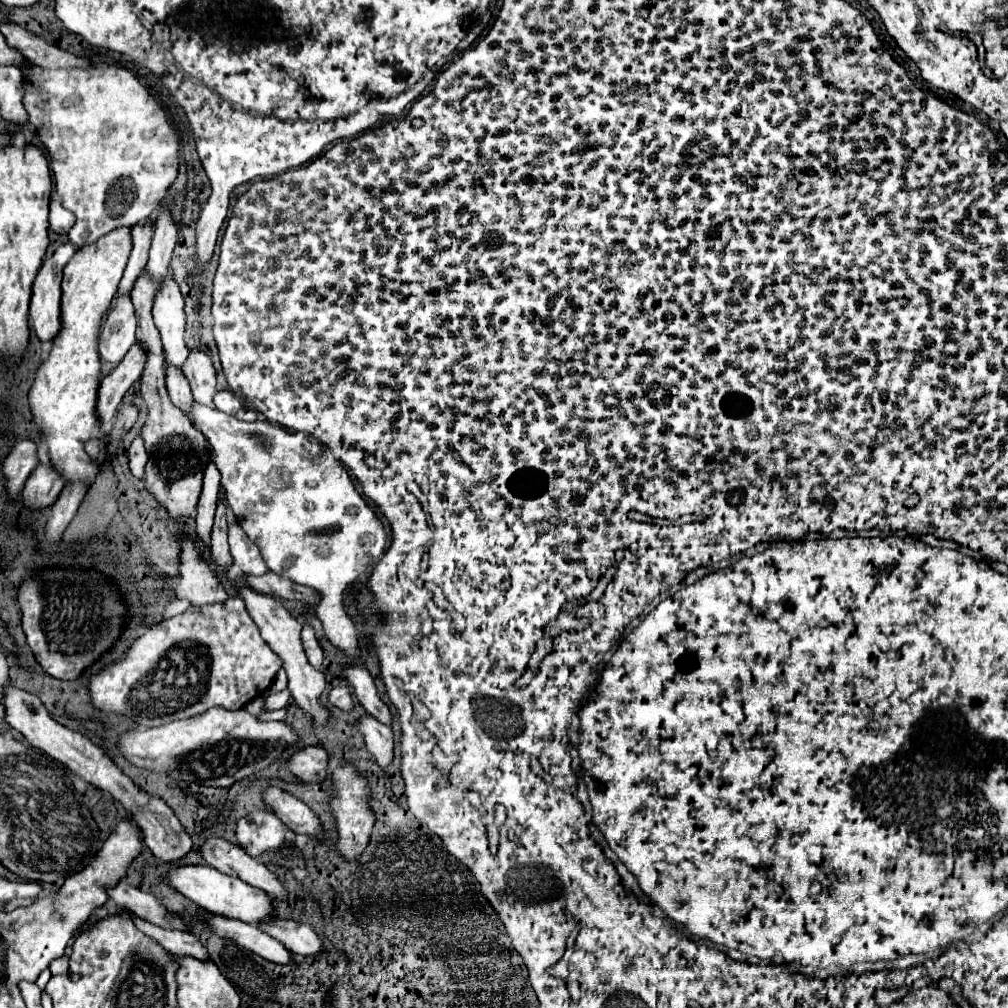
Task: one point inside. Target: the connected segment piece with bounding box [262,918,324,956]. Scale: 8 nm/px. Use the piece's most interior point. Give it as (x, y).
(301, 939)

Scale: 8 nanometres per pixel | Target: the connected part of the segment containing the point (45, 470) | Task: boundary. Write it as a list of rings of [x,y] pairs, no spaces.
[[[38,464],[24,484],[22,498],[26,506],[46,508],[56,502],[62,488],[64,488],[64,478],[60,478],[60,474],[52,466]]]

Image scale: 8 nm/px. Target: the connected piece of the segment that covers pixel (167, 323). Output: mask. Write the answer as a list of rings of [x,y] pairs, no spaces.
[[[164,278],[164,288],[154,298],[152,316],[162,338],[166,364],[182,368],[190,348],[184,344],[184,300],[172,278]]]

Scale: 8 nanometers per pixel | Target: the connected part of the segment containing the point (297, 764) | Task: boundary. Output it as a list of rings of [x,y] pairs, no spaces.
[[[308,746],[300,752],[296,752],[290,760],[288,760],[288,768],[302,780],[302,782],[324,782],[328,776],[328,752],[322,746]]]

